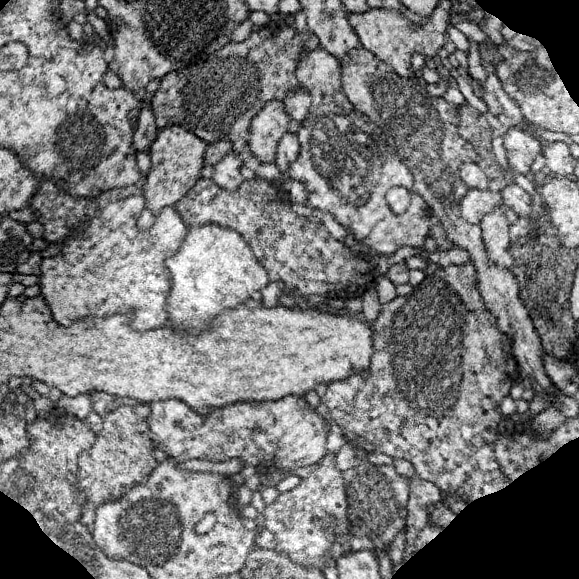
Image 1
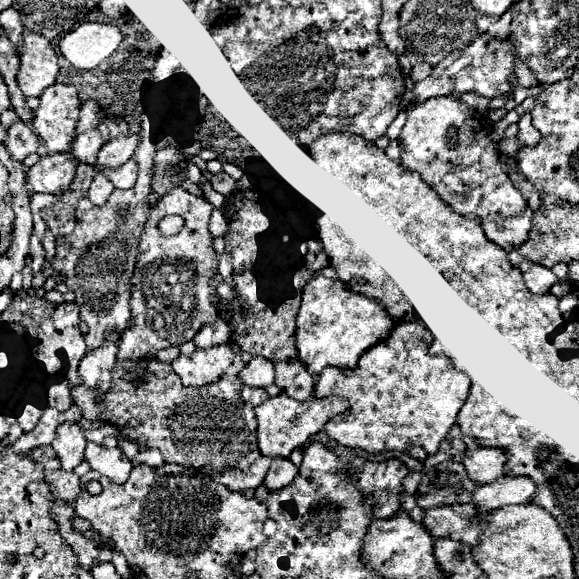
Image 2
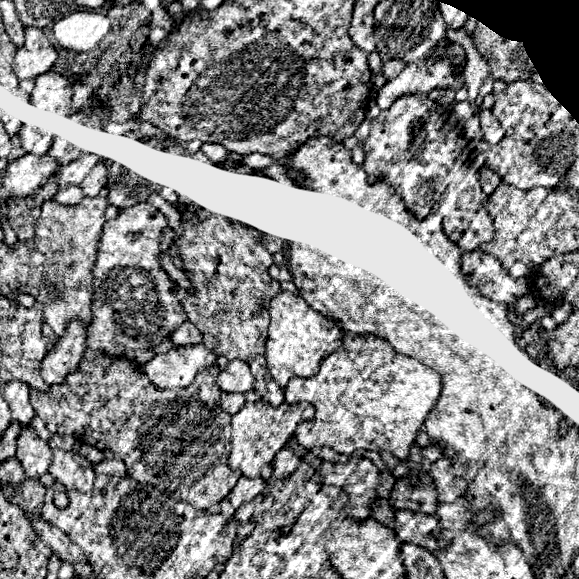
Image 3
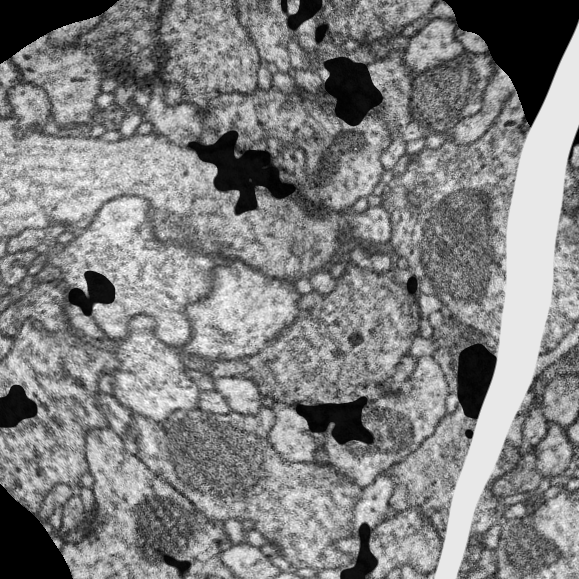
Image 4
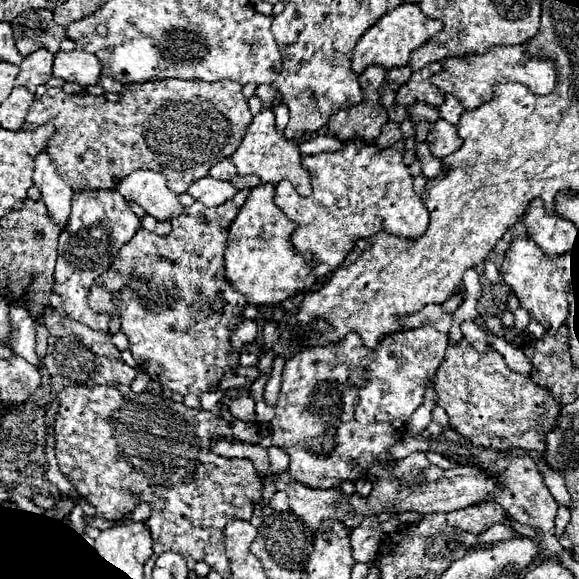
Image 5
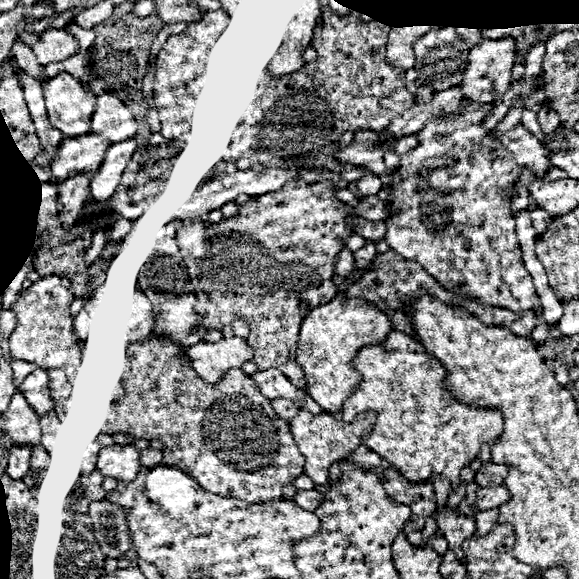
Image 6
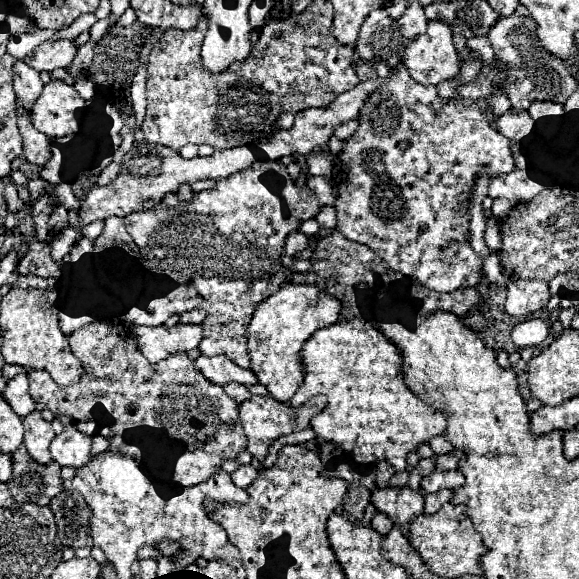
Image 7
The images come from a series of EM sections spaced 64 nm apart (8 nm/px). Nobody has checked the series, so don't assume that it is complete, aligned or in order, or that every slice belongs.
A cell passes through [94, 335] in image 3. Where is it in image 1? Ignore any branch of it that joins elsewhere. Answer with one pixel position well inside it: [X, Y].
[344, 164]

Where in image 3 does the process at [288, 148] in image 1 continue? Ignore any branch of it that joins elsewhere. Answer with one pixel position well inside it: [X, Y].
[187, 334]

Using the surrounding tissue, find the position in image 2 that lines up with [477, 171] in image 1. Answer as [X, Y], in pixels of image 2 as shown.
[93, 193]

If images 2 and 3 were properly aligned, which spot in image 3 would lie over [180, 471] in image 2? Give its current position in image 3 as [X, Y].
[146, 486]

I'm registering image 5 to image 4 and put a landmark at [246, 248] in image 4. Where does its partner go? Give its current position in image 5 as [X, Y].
[321, 294]

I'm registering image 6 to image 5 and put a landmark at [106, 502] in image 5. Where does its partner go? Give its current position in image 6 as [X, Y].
[217, 26]

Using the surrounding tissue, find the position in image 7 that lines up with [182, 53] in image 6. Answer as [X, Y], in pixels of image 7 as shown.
[171, 56]

